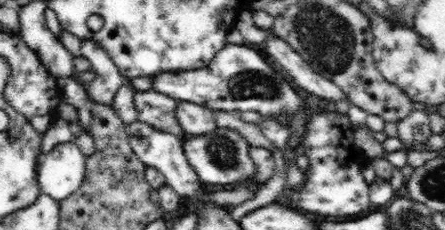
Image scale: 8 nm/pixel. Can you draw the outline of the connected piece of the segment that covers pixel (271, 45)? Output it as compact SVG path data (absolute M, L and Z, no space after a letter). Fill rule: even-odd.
M276 36L268 38L263 43L268 55L272 56L292 79L299 88L307 90L310 94L316 94L320 98L332 100L347 100L346 93L342 91L331 79L314 72L309 63L304 61L302 57L285 41Z

